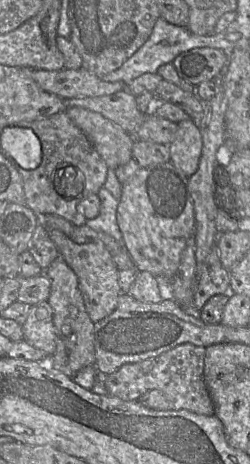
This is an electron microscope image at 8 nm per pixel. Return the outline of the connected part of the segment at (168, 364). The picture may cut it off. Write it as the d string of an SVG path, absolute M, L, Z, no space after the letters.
M184 343L163 354L137 363L122 365L105 380L107 394L124 401L139 400L150 390L160 390L174 406L198 415L215 415L215 406L204 382L205 347Z

